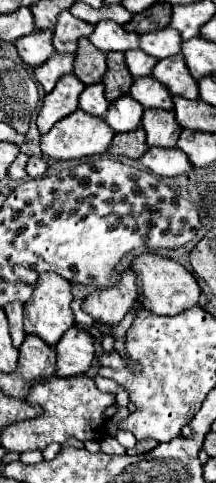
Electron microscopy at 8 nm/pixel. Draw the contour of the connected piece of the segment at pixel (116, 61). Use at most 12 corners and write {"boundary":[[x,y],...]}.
{"boundary":[[107,53],[107,101],[127,95],[133,77],[125,55]]}

